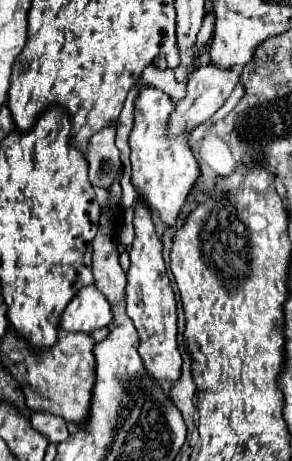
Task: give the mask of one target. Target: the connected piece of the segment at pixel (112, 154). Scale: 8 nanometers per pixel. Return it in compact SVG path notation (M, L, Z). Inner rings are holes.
M104 127L102 131L90 137L86 159L90 165L90 183L94 187L110 189L110 183L114 183L114 179L120 173L122 161L120 161L120 151L114 145L114 137L116 137L114 127Z

